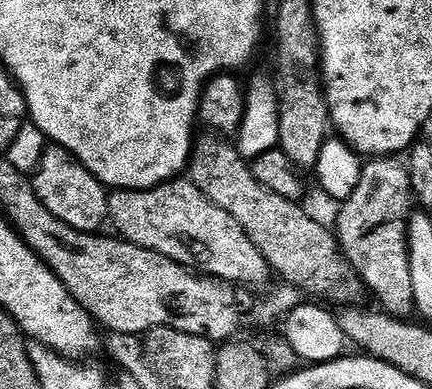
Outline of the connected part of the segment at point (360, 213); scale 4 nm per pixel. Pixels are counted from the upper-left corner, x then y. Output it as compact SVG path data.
M380 157L363 164L356 191L341 202L336 236L346 261L358 274L369 296L371 293L392 317L406 319L410 317L409 313L415 312L408 248L412 198L407 166L398 161L401 160Z

